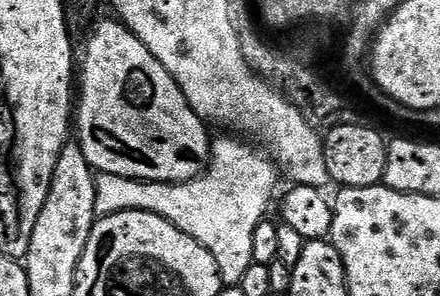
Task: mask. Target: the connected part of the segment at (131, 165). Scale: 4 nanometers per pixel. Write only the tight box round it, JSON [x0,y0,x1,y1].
[74,19,214,184]

